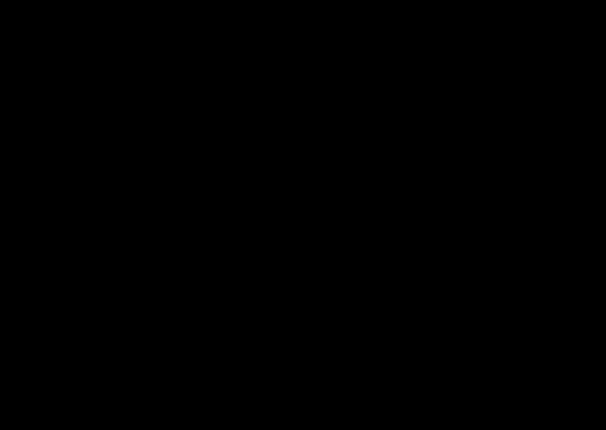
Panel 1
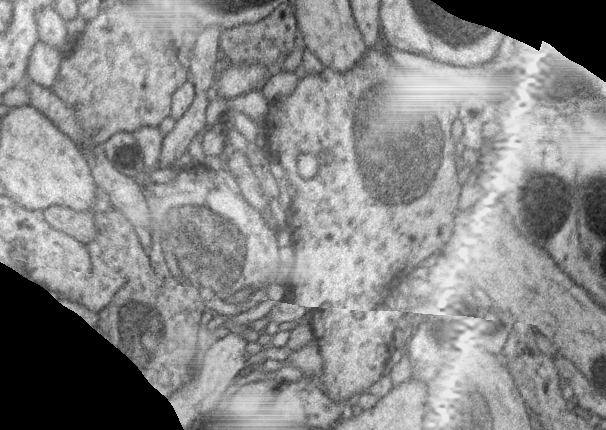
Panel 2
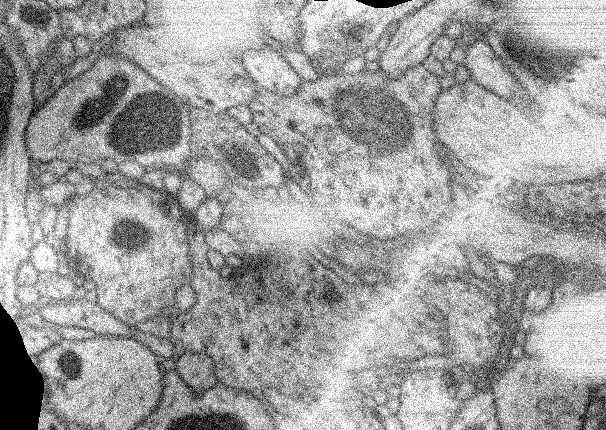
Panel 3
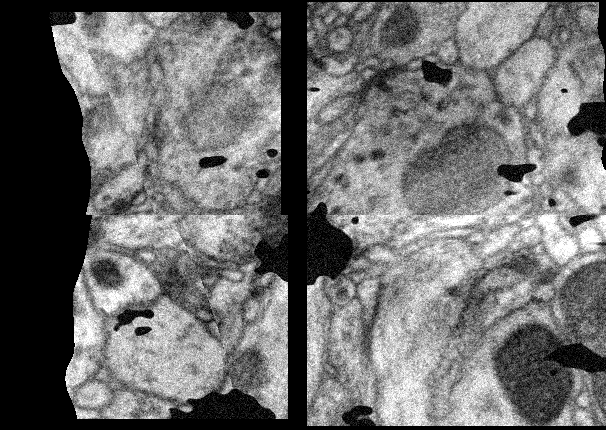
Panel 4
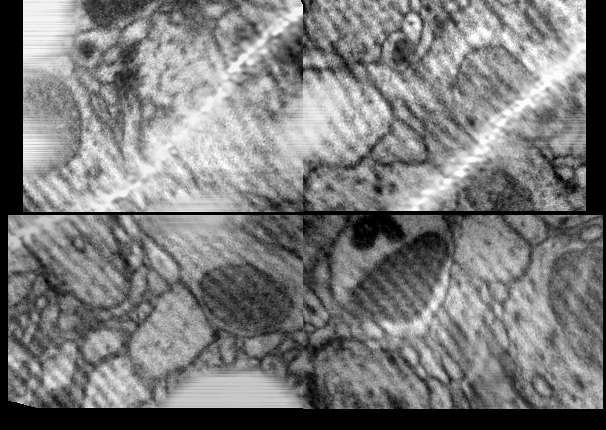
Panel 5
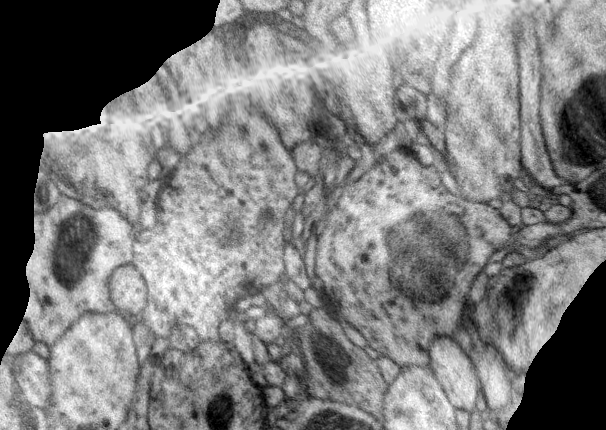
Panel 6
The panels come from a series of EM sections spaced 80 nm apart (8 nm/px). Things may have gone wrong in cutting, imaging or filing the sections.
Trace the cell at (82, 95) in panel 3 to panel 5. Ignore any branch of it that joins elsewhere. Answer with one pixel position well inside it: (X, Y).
(396, 263)

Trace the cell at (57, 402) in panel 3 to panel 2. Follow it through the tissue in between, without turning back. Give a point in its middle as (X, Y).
(38, 167)

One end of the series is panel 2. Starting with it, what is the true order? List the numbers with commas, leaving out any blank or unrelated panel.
2, 5, 4, 6, 3

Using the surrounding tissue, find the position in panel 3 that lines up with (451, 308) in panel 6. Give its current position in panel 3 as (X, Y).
(328, 80)

